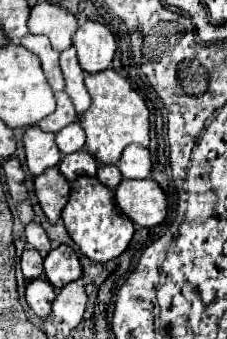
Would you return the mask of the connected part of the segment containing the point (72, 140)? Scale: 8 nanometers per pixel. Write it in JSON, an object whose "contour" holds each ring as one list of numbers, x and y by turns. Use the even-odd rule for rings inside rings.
{"contour":[[78,122,62,128,58,134,56,134,56,144,60,148,60,152,66,156,66,154,72,154,80,148,84,148,84,142,86,142,86,134,82,130,82,126]]}

